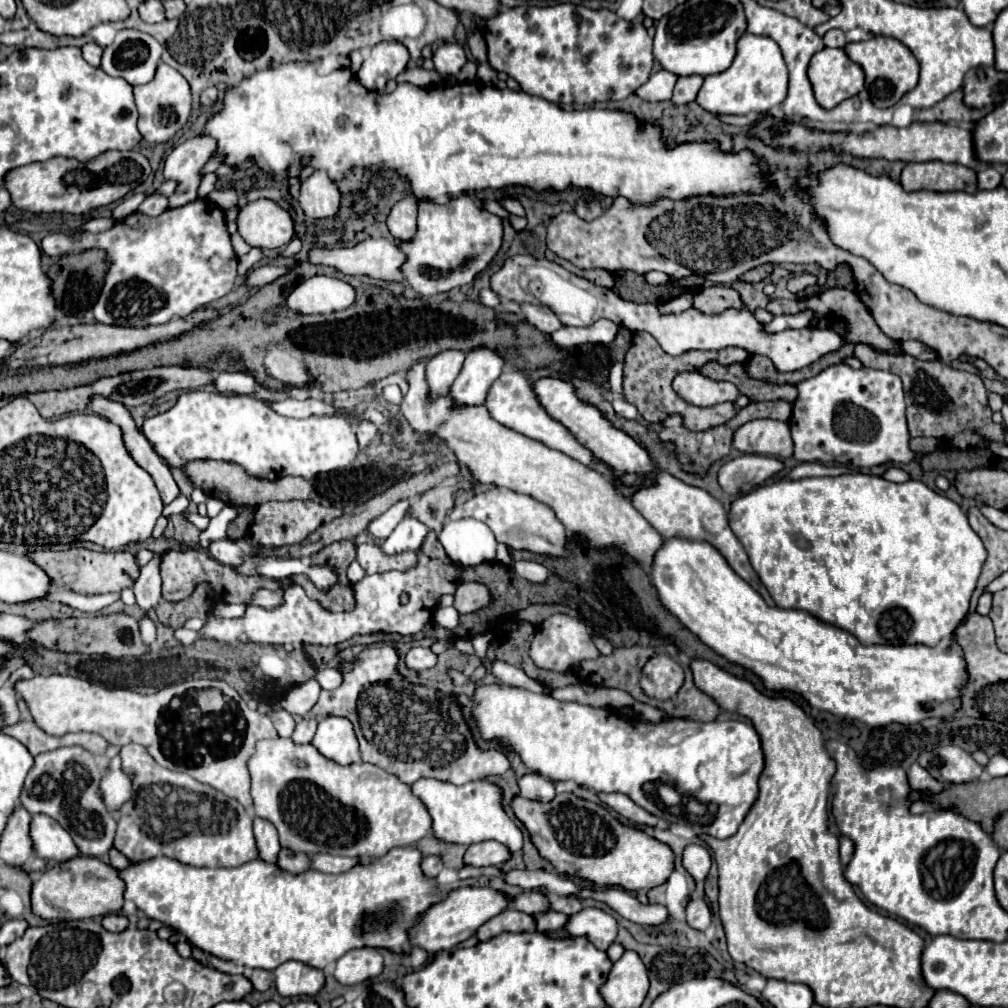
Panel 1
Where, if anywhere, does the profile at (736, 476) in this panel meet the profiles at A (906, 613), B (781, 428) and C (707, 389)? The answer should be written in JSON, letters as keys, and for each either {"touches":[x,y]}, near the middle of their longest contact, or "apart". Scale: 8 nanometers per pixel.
{"A":{"touches":[753,488]},"B":{"touches":[763,454]},"C":"apart"}

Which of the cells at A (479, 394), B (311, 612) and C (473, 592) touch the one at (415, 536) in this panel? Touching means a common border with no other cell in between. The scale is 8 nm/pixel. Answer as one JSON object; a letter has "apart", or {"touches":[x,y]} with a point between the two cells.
{"A":"apart","B":{"touches":[423,542]},"C":"apart"}

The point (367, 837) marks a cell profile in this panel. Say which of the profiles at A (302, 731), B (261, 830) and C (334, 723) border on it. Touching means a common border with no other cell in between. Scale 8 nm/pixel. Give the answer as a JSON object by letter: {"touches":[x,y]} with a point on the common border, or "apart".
{"A":{"touches":[299,743]},"B":{"touches":[273,827]},"C":{"touches":[332,759]}}

